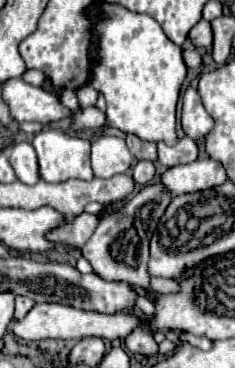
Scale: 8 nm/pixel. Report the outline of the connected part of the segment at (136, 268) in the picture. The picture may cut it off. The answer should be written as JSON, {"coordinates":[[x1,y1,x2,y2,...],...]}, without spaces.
{"coordinates":[[151,182,143,186,137,194,129,196,121,212,111,212,103,216,93,236,81,248,81,254,91,262,93,272,109,282,119,280,135,288,149,290,149,272,147,272,149,240,169,202,171,192,161,182]]}

